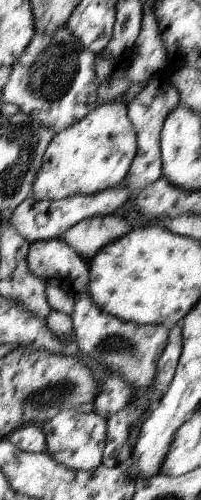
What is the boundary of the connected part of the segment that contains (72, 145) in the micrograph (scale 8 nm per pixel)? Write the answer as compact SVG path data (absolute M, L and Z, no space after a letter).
M122 102L103 103L102 106L97 106L97 109L93 110L83 121L77 122L76 125L63 130L53 138L44 155L44 165L37 174L31 197L37 201L59 201L76 195L92 196L103 190L119 187L125 182L132 163L136 159L137 146L136 130L129 118L127 104Z

